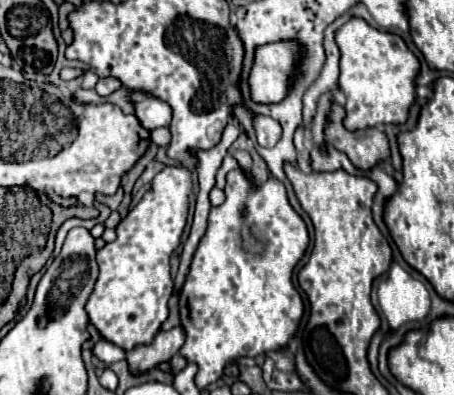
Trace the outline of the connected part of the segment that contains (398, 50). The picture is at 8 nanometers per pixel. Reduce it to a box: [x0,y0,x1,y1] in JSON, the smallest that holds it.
[335,18,419,130]

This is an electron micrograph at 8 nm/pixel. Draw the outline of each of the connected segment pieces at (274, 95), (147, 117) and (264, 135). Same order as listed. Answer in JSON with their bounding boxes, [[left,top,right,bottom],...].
[[249,40,299,102],[129,90,173,130],[253,114,281,146]]

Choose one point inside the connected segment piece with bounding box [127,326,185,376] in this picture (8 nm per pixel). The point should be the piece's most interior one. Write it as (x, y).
(143, 359)

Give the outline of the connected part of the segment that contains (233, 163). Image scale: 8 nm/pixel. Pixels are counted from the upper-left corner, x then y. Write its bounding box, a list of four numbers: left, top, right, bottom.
[215,154,239,188]

